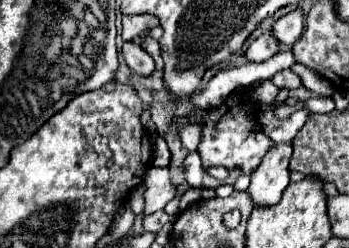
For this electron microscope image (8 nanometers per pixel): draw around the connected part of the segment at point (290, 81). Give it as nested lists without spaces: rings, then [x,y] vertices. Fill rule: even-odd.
[[[286,69],[286,71],[280,71],[278,75],[274,75],[272,77],[272,83],[278,87],[278,89],[298,89],[300,85],[302,85],[302,79],[294,73],[294,71],[290,71],[290,69]]]

